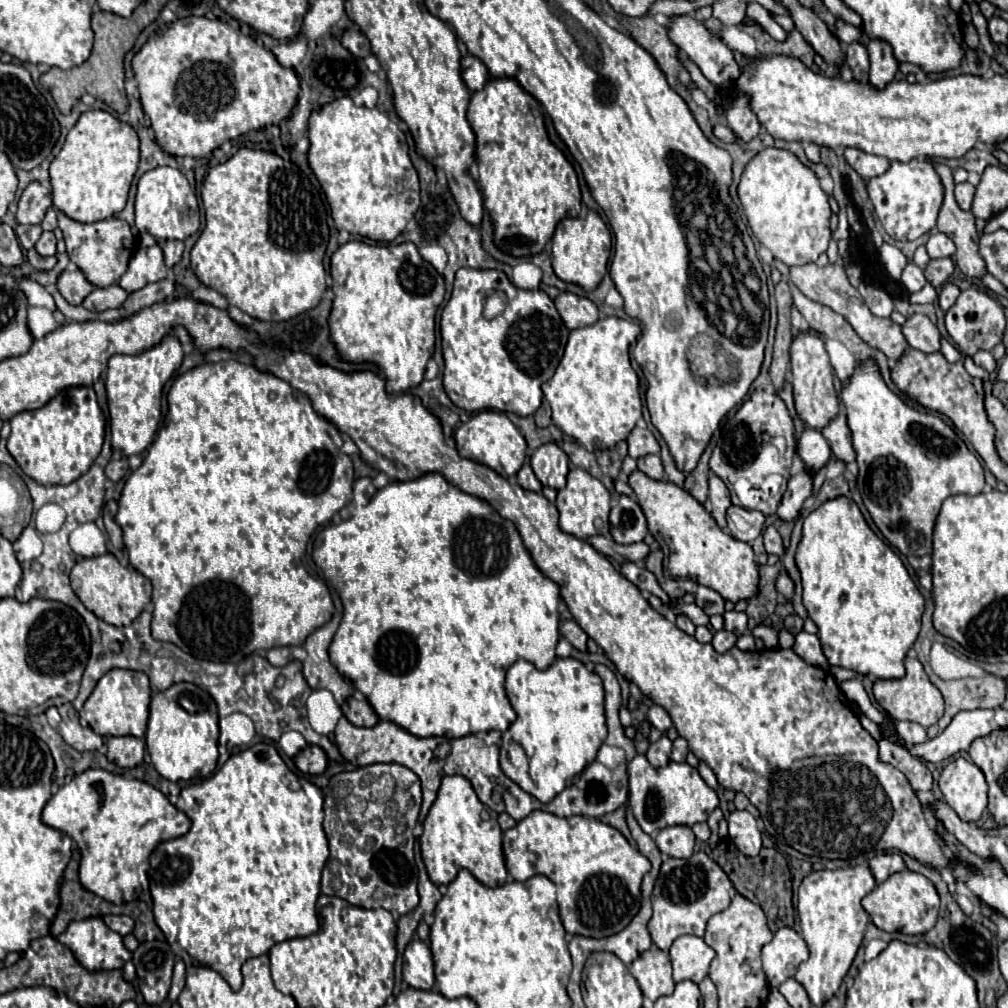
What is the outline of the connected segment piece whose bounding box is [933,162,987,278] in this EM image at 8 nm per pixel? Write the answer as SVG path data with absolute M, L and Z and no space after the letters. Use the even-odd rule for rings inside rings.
M933 162L935 164L935 172L939 172L939 178L943 180L943 190L945 190L945 198L943 198L943 206L937 218L937 230L947 234L955 246L955 264L959 266L959 270L969 276L969 278L979 278L983 276L985 270L985 262L977 252L977 228L975 228L975 216L971 212L963 212L955 198L953 198L953 172L949 166Z

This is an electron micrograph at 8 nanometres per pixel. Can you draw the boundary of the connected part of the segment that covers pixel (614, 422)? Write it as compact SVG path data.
M607 316L607 318L597 320L591 326L571 330L563 360L559 362L553 378L547 380L541 388L545 394L545 400L549 402L549 406L553 410L553 424L557 428L561 428L567 436L575 438L589 452L613 448L617 442L621 442L629 436L629 432L635 428L637 420L641 418L639 378L629 362L629 346L639 332L641 332L641 328L635 322L623 320L617 316Z

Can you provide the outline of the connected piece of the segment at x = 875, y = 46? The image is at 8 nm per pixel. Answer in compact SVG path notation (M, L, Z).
M869 40L867 42L867 52L871 60L871 70L869 70L869 82L875 88L883 88L889 84L899 70L899 62L895 60L891 46L883 40Z

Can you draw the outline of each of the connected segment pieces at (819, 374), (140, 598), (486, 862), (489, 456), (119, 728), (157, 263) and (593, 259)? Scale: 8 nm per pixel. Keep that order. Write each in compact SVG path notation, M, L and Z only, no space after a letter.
M795 332L791 342L791 374L793 374L793 396L795 408L803 422L811 428L825 428L839 414L839 396L833 384L833 366L829 362L829 354L825 350L825 342L821 336L811 332Z
M109 552L95 558L77 560L71 570L71 588L85 608L113 626L129 626L145 608L145 604L151 602L151 582L137 570L121 566Z
M445 776L441 780L437 798L427 812L423 822L423 834L419 836L421 856L427 874L433 884L449 884L461 868L467 868L485 886L503 886L507 880L507 868L501 848L501 828L497 820L481 820L481 810L485 806L479 802L471 782L463 776Z
M493 410L477 412L475 416L469 418L469 422L465 422L457 428L455 442L457 442L457 452L463 458L485 464L491 470L495 470L497 474L501 474L503 478L515 476L527 458L525 438L521 436L521 432L513 426L513 422L503 412L493 412Z
M113 668L97 682L95 690L91 692L91 696L87 698L87 702L81 710L81 718L87 720L87 724L101 736L143 738L145 730L147 730L149 702L151 702L151 690L149 690L147 674L135 672L135 670Z
M155 244L149 248L139 248L135 252L125 276L119 282L119 286L127 292L135 292L149 282L157 282L157 280L167 278L167 274L169 274L169 270L163 262L163 252Z
M589 210L585 218L565 218L557 224L551 238L551 262L557 278L563 282L573 282L585 290L597 288L601 278L607 272L607 262L611 254L611 234L595 210Z

